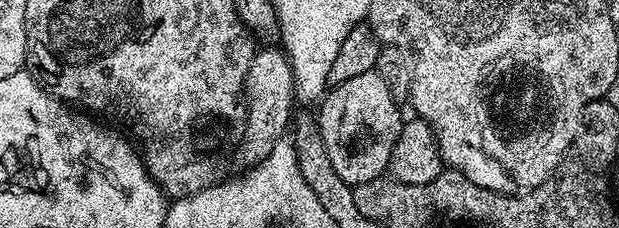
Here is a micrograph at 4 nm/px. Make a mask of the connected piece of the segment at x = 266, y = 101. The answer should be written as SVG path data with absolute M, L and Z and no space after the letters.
M259 47L254 53L244 89L246 131L236 149L236 156L246 166L258 164L265 156L272 154L275 144L287 135L286 127L290 124L290 107L293 104L296 104L296 89L289 56L281 47Z

